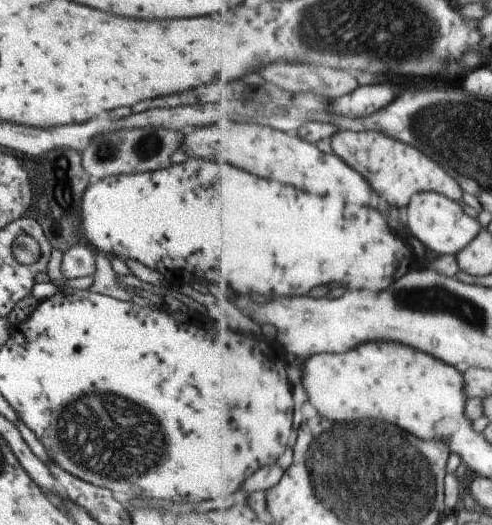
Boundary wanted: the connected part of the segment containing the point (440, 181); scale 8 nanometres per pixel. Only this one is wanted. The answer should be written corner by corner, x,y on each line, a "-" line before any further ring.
339,130
332,135
331,141
333,151
339,157
345,157
345,161
349,161
349,165
353,165
355,169
361,169
360,172
369,177
369,182
373,181
373,189
377,189
379,197
389,199
389,203
397,209
407,208
412,197
419,192
445,194
458,202
466,200
465,191
451,174
433,161
432,157
397,138
389,137
377,130
366,132

